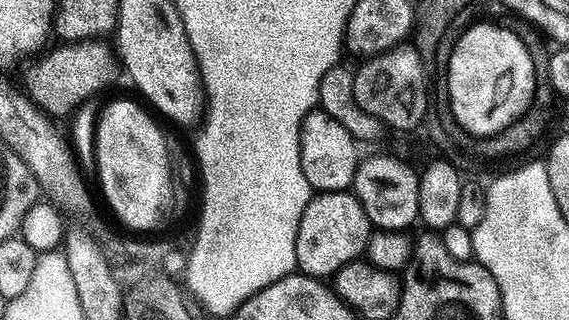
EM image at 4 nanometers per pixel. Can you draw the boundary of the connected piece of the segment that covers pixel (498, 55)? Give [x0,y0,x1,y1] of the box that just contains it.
[447,21,535,138]

